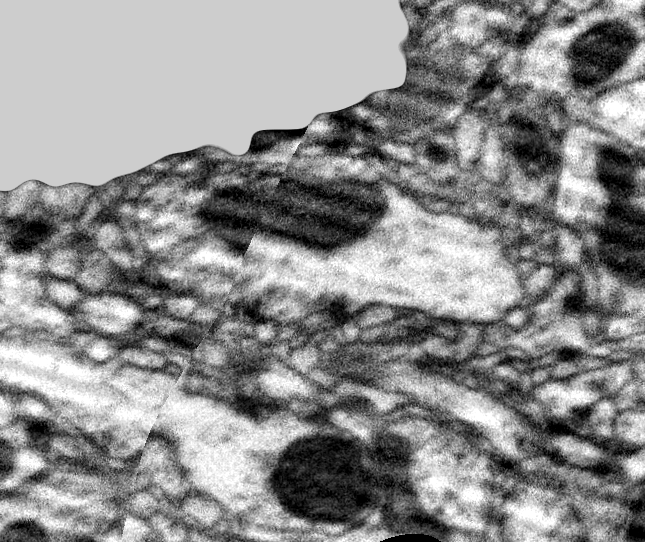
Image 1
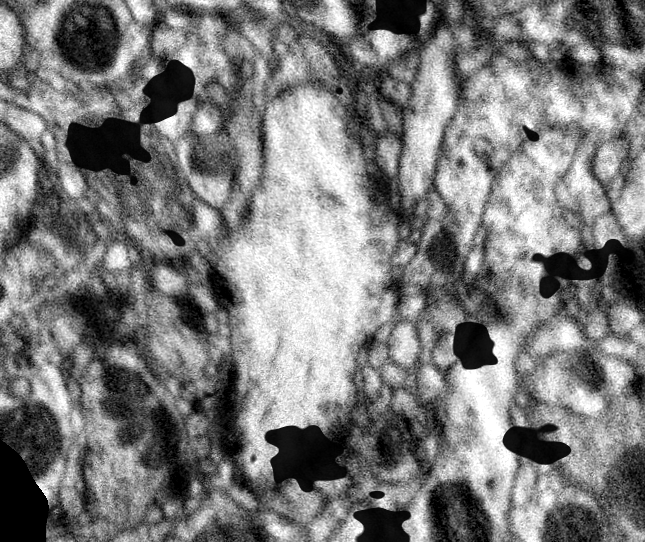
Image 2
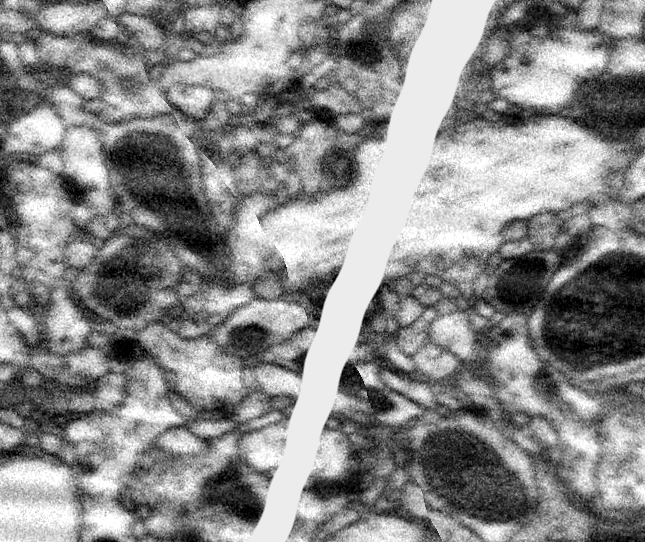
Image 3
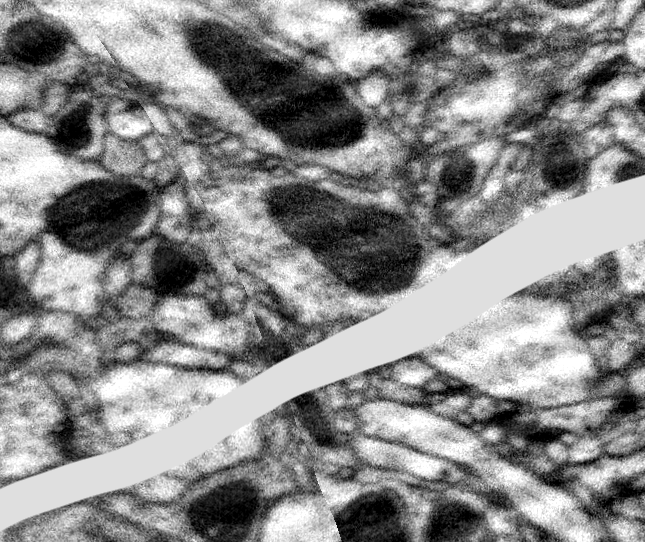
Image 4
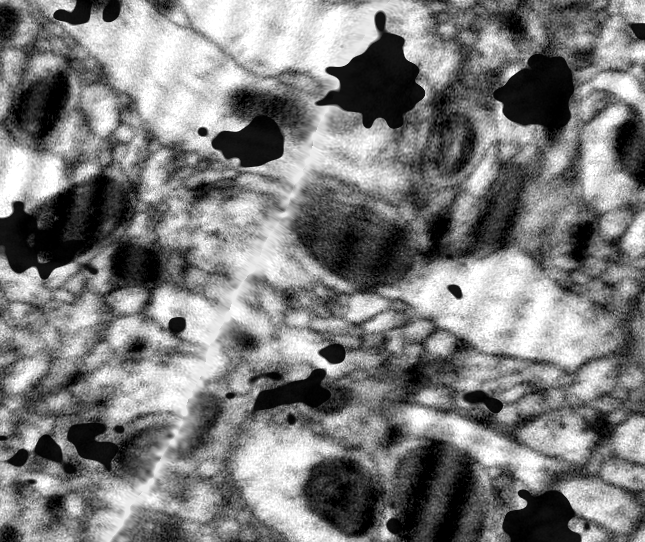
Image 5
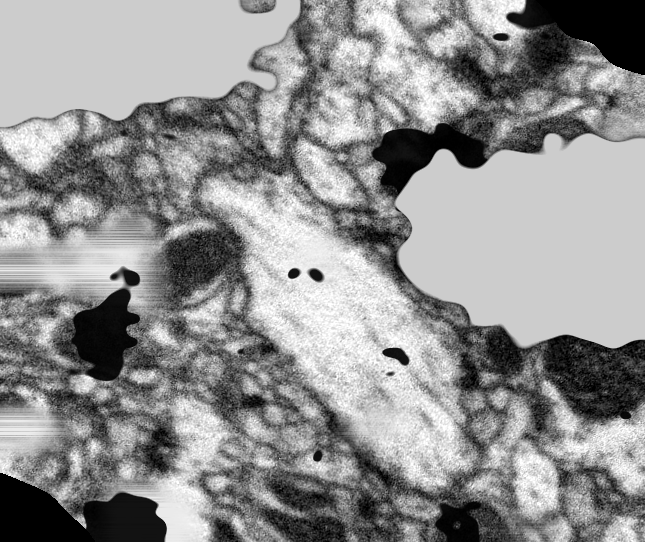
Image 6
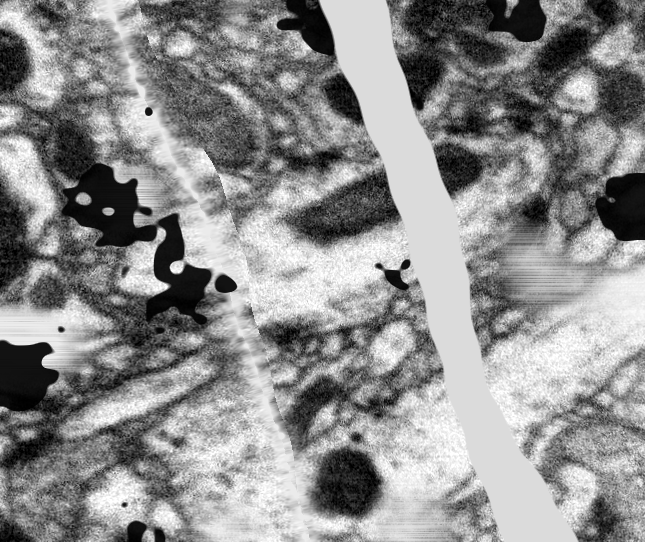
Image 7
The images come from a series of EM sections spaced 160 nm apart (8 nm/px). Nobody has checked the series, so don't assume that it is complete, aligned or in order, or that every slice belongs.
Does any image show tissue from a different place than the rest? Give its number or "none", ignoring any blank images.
none

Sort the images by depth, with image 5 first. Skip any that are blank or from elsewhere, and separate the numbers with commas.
5, 4, 1, 7, 2, 6, 3

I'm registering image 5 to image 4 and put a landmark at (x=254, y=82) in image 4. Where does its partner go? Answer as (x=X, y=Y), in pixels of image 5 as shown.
(x=223, y=95)

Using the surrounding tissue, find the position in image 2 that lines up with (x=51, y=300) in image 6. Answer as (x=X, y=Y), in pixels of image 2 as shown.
(x=102, y=92)

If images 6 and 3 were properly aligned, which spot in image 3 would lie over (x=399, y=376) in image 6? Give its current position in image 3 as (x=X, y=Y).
(x=447, y=208)

